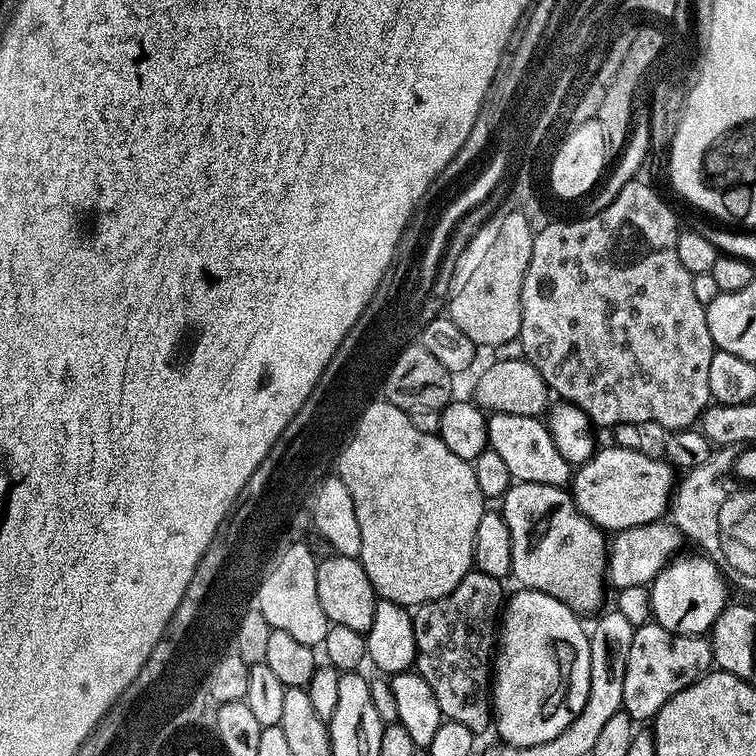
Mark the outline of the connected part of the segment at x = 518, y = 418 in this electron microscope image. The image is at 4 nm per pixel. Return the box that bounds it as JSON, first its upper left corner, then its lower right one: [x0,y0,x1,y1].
[488,413,574,488]

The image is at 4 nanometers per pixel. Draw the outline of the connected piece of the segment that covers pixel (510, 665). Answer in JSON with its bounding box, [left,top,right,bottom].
[490,588,590,748]

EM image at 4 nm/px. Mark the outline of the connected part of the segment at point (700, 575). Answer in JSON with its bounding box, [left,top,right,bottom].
[651,554,729,636]

